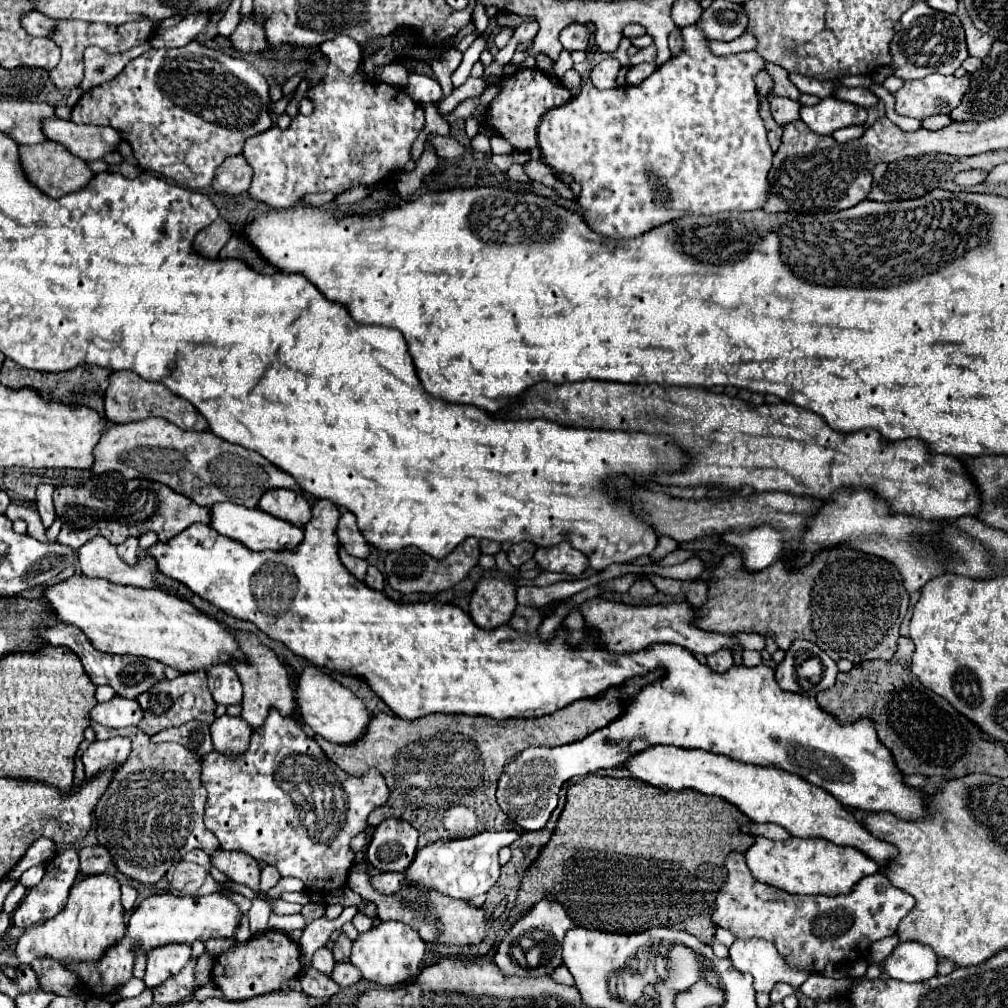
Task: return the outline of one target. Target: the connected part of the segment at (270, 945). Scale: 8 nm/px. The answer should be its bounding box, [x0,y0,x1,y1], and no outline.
[212,930,300,1000]

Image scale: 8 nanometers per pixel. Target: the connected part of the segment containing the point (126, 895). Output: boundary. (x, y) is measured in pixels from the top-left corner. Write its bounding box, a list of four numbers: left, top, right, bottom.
[122,884,136,910]

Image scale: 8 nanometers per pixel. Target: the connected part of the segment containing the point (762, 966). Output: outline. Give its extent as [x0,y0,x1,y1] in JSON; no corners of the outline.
[730,938,810,992]

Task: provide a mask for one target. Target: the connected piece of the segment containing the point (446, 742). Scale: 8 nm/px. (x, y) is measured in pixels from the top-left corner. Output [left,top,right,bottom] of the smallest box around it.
[314,690,624,848]

